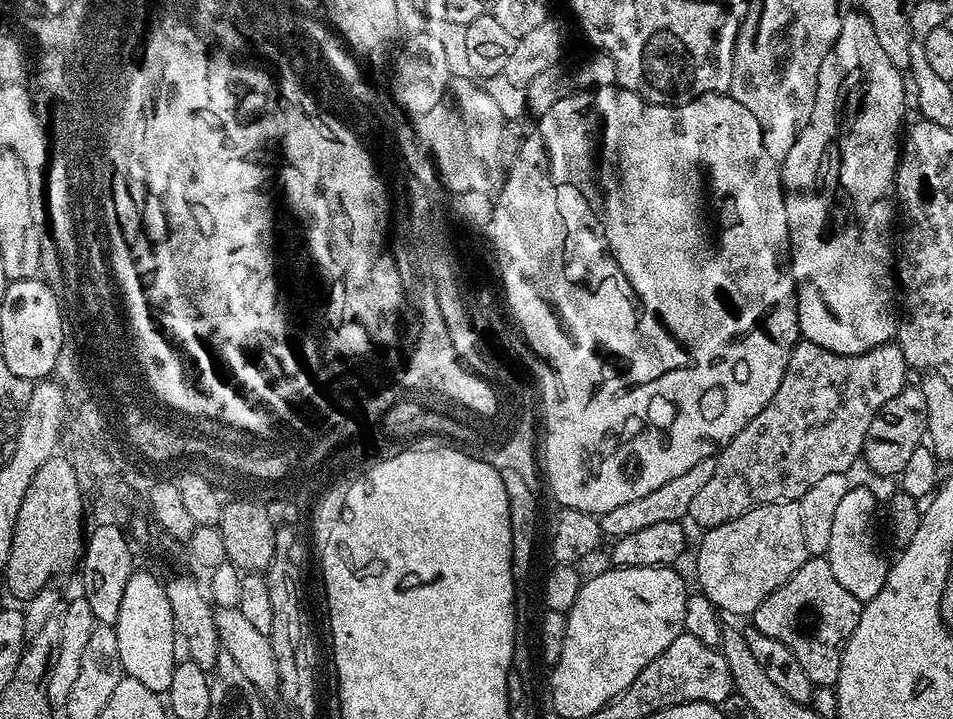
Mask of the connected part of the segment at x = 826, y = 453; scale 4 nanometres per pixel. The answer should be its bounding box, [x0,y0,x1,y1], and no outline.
[687,339,910,530]

